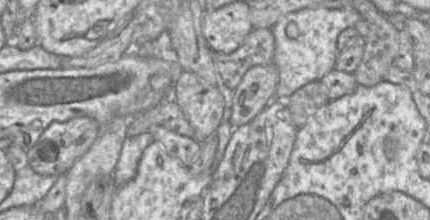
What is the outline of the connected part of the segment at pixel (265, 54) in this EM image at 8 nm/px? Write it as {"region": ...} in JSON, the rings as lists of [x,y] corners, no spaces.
{"region":[[[268,28],[253,29],[241,46],[230,54],[212,52],[221,81],[234,90],[252,67],[273,64],[275,40]]]}

